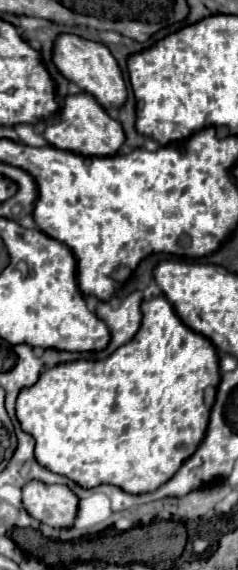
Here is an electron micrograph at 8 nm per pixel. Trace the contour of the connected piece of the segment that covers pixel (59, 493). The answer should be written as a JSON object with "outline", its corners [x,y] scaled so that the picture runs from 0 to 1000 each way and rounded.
{"outline":[[[130,844],[97,854],[97,886],[122,904],[214,925],[298,925],[332,872],[282,851],[197,851],[181,844]]]}

